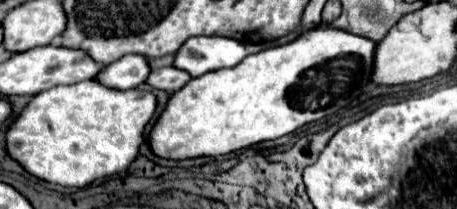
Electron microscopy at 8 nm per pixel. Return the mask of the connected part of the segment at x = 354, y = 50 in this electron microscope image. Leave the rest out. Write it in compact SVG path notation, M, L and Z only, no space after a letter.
M319 26L303 32L299 38L287 44L273 44L255 54L249 54L235 68L219 72L207 72L199 78L191 78L179 92L175 92L161 112L155 128L151 130L151 148L161 158L197 158L197 156L219 156L263 140L275 140L297 128L317 122L345 108L357 98L363 88L371 82L375 64L377 42L365 36L351 34L333 26Z

